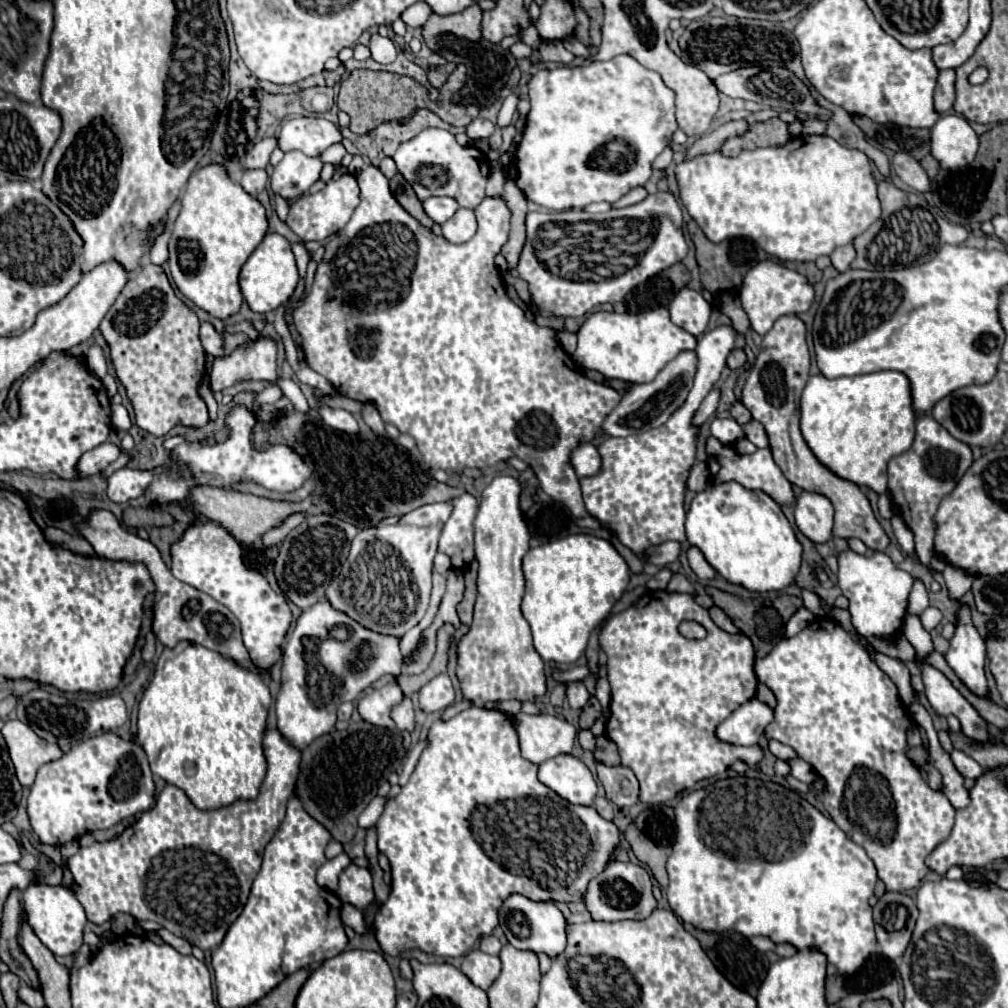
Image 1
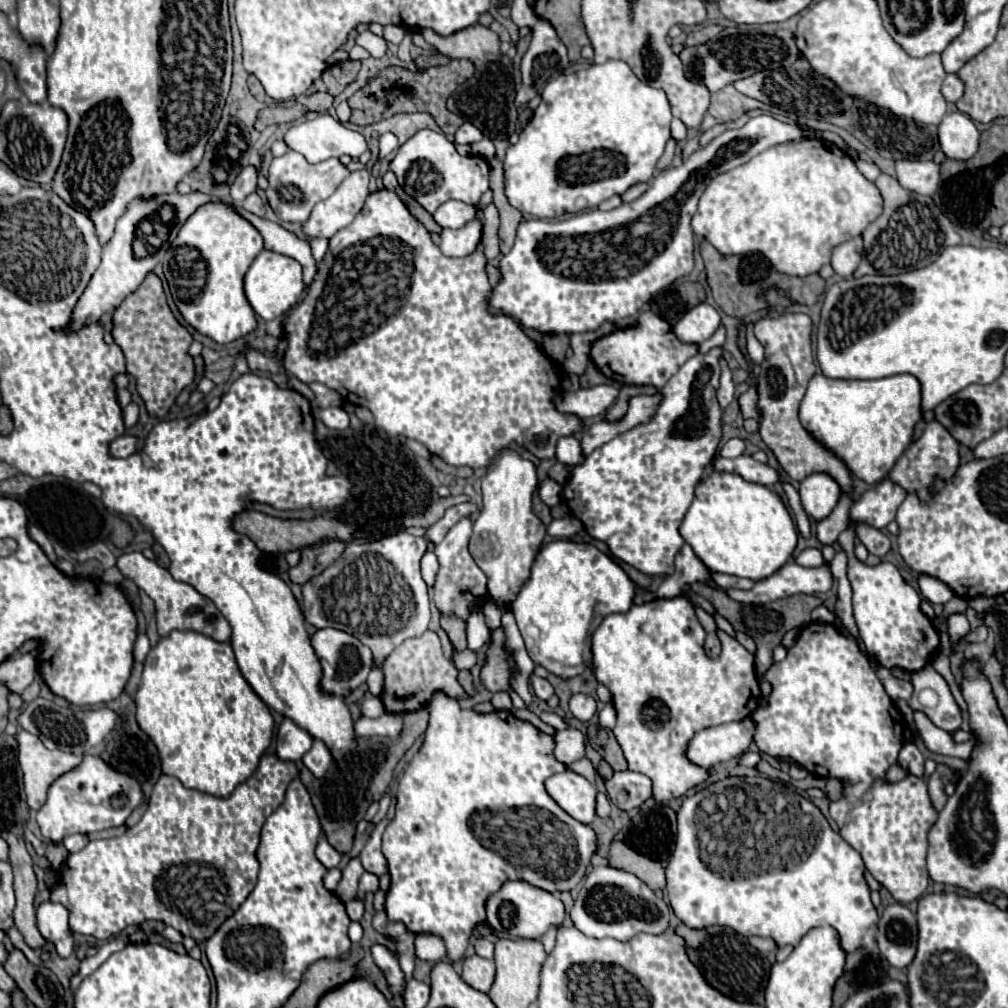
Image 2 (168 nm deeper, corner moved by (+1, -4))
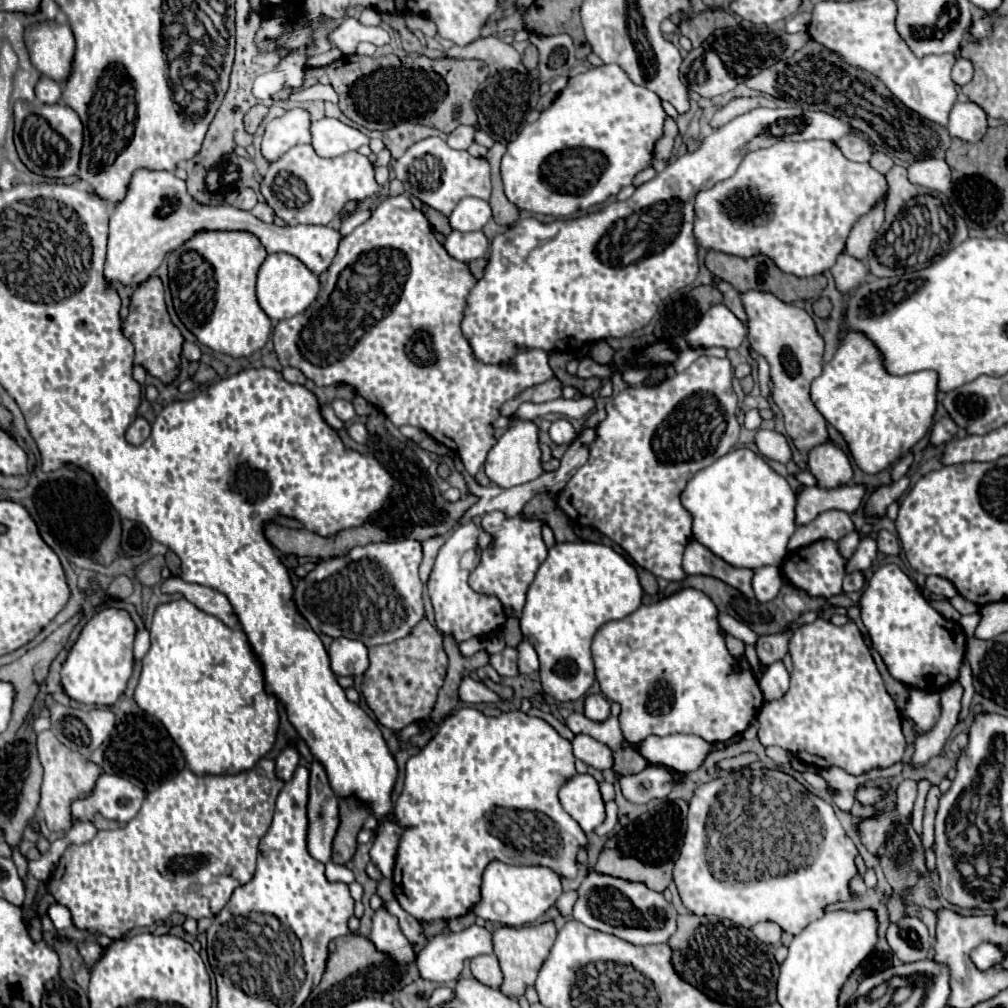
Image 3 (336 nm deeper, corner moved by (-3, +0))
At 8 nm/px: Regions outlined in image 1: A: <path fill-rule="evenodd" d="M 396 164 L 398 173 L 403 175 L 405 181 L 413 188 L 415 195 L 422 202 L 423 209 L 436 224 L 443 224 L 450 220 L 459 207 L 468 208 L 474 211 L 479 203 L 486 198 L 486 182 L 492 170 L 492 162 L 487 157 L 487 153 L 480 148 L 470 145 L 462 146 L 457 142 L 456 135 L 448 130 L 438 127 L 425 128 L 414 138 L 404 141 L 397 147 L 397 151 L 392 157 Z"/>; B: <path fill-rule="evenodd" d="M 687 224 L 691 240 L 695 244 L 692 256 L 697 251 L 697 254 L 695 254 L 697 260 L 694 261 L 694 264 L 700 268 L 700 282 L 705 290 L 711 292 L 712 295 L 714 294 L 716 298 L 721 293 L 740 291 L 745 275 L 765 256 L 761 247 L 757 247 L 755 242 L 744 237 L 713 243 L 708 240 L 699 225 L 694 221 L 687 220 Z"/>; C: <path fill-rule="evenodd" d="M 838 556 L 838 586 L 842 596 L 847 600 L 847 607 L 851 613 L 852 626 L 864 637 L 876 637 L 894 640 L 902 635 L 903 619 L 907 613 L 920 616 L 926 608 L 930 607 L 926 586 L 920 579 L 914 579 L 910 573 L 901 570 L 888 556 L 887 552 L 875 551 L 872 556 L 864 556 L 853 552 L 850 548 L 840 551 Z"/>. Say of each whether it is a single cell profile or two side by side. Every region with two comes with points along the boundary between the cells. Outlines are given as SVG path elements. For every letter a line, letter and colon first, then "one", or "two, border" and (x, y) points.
A: two, border (422, 202), (432, 196), (450, 196), (460, 206)
B: one
C: two, border (914, 579), (907, 598), (908, 612)

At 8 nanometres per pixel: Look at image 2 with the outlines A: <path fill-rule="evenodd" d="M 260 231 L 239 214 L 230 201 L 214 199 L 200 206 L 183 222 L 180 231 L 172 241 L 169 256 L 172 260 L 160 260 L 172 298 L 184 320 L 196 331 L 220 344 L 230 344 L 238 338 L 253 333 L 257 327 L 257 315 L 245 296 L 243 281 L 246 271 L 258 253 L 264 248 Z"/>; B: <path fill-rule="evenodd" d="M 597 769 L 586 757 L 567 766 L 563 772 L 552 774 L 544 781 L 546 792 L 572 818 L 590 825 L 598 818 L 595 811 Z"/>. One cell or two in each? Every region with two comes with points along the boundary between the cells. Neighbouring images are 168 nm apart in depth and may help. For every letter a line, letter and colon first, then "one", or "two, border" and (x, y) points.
A: one
B: two, border (567, 767), (581, 774), (595, 783)

